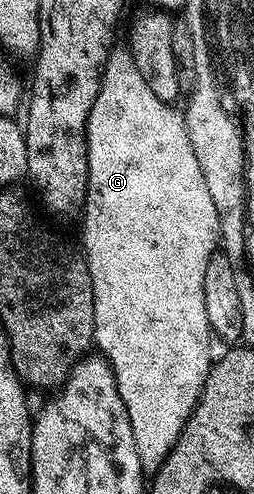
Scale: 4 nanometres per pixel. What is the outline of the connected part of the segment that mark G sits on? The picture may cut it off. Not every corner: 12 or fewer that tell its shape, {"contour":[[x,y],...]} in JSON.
{"contour":[[111,50],[86,122],[94,343],[153,477],[212,366],[186,117]]}

